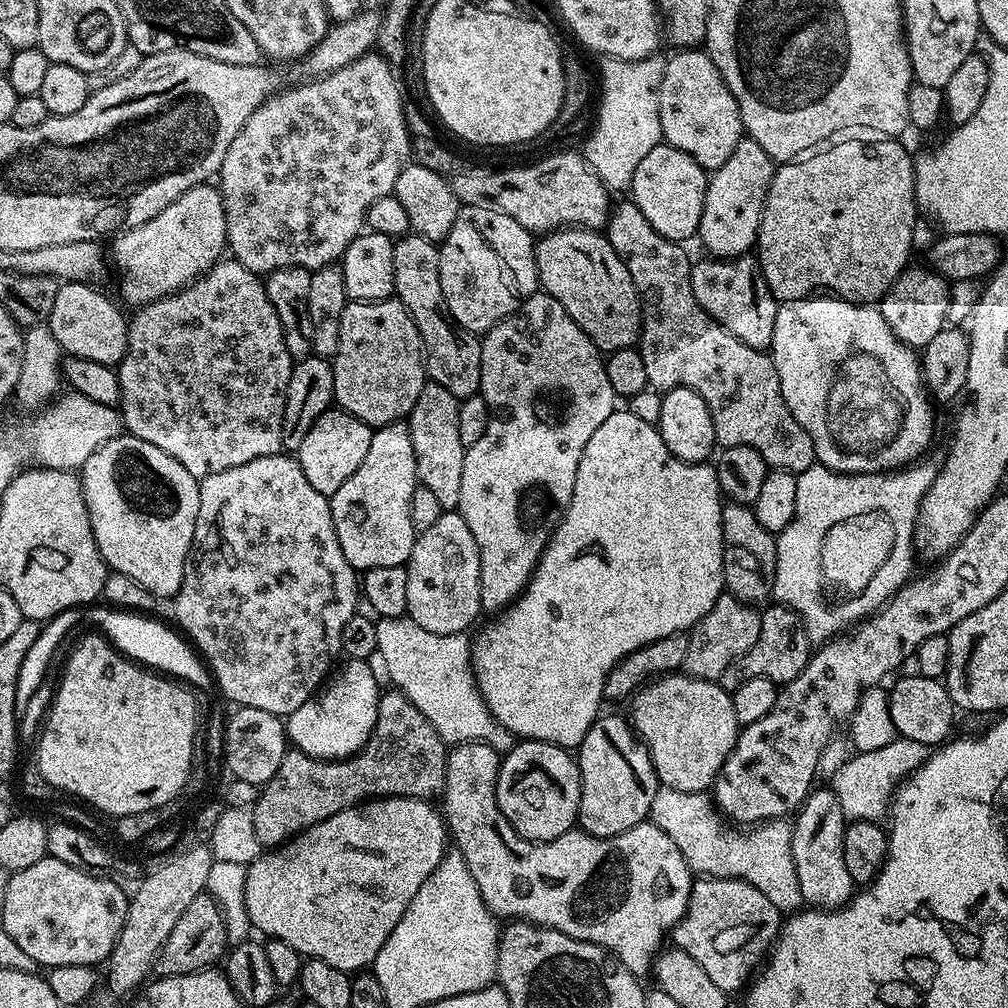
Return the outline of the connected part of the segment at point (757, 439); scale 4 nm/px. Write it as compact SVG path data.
M625 202L611 209L606 225L606 235L610 246L622 258L626 270L630 270L630 278L634 278L634 286L640 291L640 338L638 347L642 354L642 362L646 362L646 378L648 388L661 394L672 388L689 388L694 390L706 402L710 410L710 418L714 422L714 434L720 448L730 446L750 446L762 454L769 469L799 474L809 466L817 463L814 442L810 434L790 414L786 402L782 398L782 386L778 382L778 370L774 366L771 355L767 351L746 346L746 342L738 342L734 334L730 334L702 306L698 306L698 298L694 298L692 289L692 265L684 253L685 245L675 240L662 238L650 222L642 215L642 210L631 202Z

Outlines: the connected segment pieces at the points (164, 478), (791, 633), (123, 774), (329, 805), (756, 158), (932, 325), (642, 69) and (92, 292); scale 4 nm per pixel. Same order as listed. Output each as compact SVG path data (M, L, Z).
M131 434L98 446L79 469L90 526L104 563L112 572L134 578L158 598L175 597L182 586L184 563L192 549L198 518L200 480L182 462Z
M769 603L760 612L760 633L758 642L750 646L746 654L742 654L720 675L720 687L728 693L735 692L742 682L750 682L750 678L770 678L777 686L789 684L808 665L810 641L804 632L804 624L793 608L785 604Z
M92 636L89 640L82 642L80 640L71 649L72 657L69 658L68 665L64 668L64 677L61 678L60 682L58 680L54 699L46 712L46 719L43 721L42 731L38 736L40 745L36 748L34 763L40 768L46 782L52 784L61 793L69 792L70 795L77 796L78 799L85 800L88 804L93 804L98 811L109 812L109 817L112 818L126 814L142 814L142 810L154 810L171 805L171 800L176 795L179 797L184 791L184 783L187 782L188 772L191 769L192 752L198 744L196 700L191 696L193 693L183 683L177 682L167 675L157 674L155 671L133 662L128 656L118 652L107 639L97 636Z
M395 690L385 691L380 698L374 730L356 755L348 756L344 760L319 760L307 756L305 752L289 750L284 753L282 766L278 766L278 770L274 770L274 778L270 778L259 789L256 802L250 809L258 842L265 849L271 850L305 832L310 826L373 798L405 796L431 801L432 796L439 797L443 793L448 754L449 749L444 740L438 738L434 726L430 726L430 722L422 718L420 711L402 693Z
M742 138L738 146L734 146L734 154L730 154L730 158L709 175L698 233L698 240L704 243L709 257L735 258L755 249L773 171L770 154L766 154L758 142Z
M923 267L905 268L904 273L892 283L890 290L878 304L882 318L886 318L890 330L894 330L898 339L913 350L923 350L930 342L930 338L934 338L934 334L938 334L949 323L949 281L933 272L931 267Z
M659 55L647 56L644 60L613 60L601 59L600 80L598 76L598 96L600 92L600 113L596 116L596 129L588 136L588 141L582 147L582 155L588 161L588 165L598 174L598 178L604 183L605 188L613 193L631 189L634 170L638 170L642 158L654 150L664 139L662 134L662 122L658 102L660 101L660 87L662 86L662 74L665 61L659 60Z
M64 282L54 298L54 310L50 310L46 327L60 344L61 353L90 358L90 362L119 365L128 345L128 320L112 305L108 296L88 282Z

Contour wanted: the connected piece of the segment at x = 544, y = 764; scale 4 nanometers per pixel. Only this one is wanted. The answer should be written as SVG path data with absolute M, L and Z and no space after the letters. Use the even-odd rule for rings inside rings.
M521 739L503 753L496 779L496 797L506 822L510 822L522 838L553 840L571 832L577 827L580 815L580 766L577 757L569 749L547 744L545 740ZM524 806L530 806L528 812L532 812L532 818L524 814Z

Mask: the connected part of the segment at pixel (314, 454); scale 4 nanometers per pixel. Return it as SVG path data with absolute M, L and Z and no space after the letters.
M346 411L323 412L314 426L310 426L298 449L298 459L302 474L306 474L306 482L310 482L314 490L331 498L338 486L342 486L342 482L346 482L346 478L350 478L350 474L354 474L358 466L362 466L362 458L366 458L366 450L370 450L372 434L373 429L369 425L363 424Z

